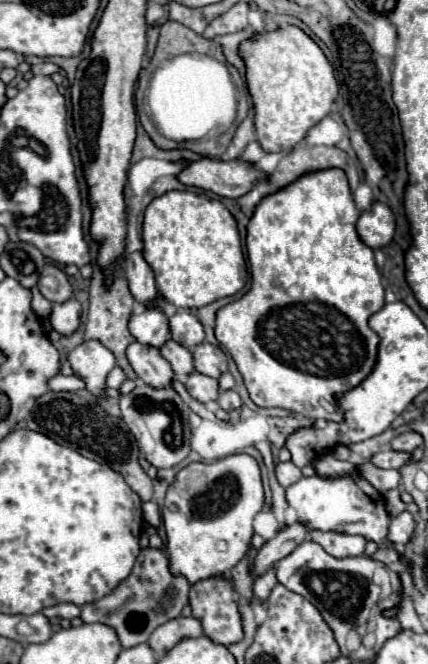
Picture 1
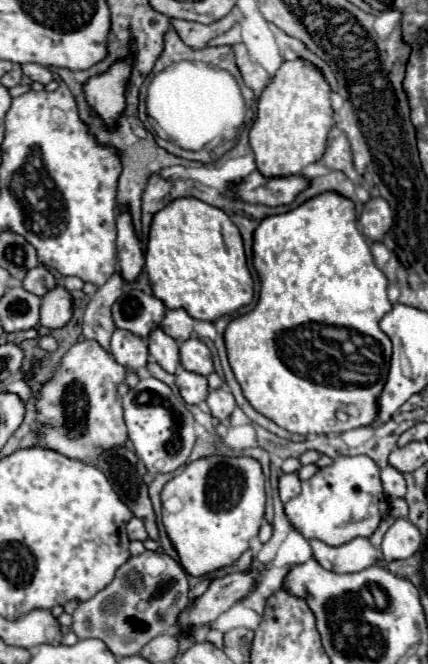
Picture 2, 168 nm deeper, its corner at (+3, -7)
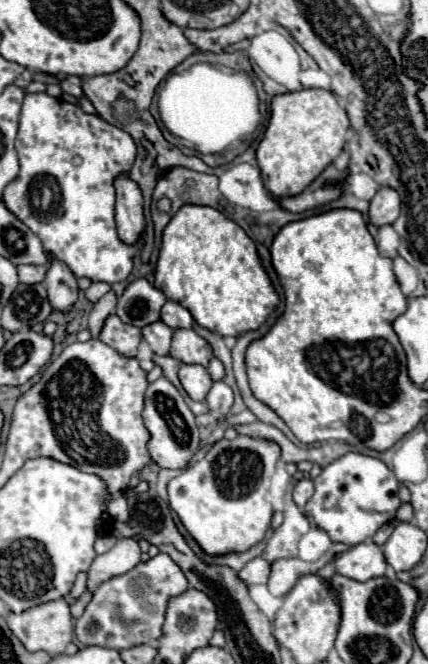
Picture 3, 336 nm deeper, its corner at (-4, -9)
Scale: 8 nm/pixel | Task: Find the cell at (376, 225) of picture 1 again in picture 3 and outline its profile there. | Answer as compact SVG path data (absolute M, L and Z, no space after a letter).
M383 186L377 190L377 194L371 198L369 202L369 218L375 226L383 226L383 224L391 224L401 210L401 198L397 194L397 190Z

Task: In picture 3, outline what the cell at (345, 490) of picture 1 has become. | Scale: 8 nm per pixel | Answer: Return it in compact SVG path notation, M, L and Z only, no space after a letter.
M345 454L343 458L331 462L323 472L313 480L315 494L307 502L305 512L313 522L323 528L333 542L343 542L347 546L357 546L369 538L389 520L395 518L401 500L397 496L399 482L391 470L373 456L365 454Z

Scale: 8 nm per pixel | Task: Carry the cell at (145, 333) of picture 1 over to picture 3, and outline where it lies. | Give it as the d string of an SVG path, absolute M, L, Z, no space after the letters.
M145 278L133 280L117 302L117 316L133 326L147 326L159 320L159 310L167 302L165 294Z

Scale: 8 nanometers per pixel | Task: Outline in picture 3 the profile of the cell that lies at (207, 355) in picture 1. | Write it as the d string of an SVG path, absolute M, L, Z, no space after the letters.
M193 328L173 330L171 356L185 364L201 364L201 366L207 366L207 362L213 358L211 346L207 346L207 342L197 332L193 332Z

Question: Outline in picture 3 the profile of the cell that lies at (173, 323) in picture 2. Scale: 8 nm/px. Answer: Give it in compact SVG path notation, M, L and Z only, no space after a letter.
M167 300L161 308L161 320L171 328L171 330L177 330L177 328L191 328L193 326L193 318L191 318L191 312L187 308L183 308L179 302L173 302L173 300Z

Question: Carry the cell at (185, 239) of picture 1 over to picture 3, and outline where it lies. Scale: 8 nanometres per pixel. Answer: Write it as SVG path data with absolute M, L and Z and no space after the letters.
M183 206L183 210L171 218L163 232L163 244L155 268L155 286L159 286L169 300L185 306L201 328L207 328L219 336L237 338L245 332L261 328L279 304L279 296L259 260L253 240L239 224L209 206Z

